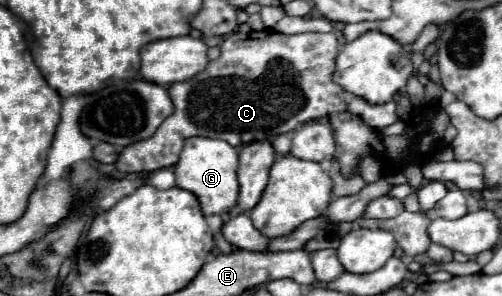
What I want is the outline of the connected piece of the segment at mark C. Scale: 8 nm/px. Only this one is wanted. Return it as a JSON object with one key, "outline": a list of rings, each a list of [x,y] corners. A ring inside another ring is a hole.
{"outline":[[[262,30],[262,32],[256,32],[256,34],[250,34],[246,40],[236,40],[232,42],[232,38],[226,38],[220,46],[222,54],[212,60],[206,70],[202,70],[198,76],[194,76],[192,80],[186,80],[186,82],[176,82],[168,88],[168,94],[172,98],[172,104],[174,104],[174,112],[158,126],[158,132],[154,132],[150,138],[146,140],[140,140],[140,142],[134,142],[130,146],[126,146],[118,160],[114,162],[114,166],[124,172],[124,174],[132,174],[132,172],[154,172],[154,170],[160,170],[160,168],[170,168],[178,162],[178,156],[180,156],[180,150],[184,146],[184,140],[186,138],[192,138],[192,136],[206,136],[206,138],[220,138],[220,140],[226,140],[230,146],[242,146],[242,144],[248,144],[252,140],[272,140],[280,134],[288,134],[292,132],[296,126],[304,124],[304,122],[310,122],[310,120],[318,120],[318,118],[324,118],[328,114],[334,114],[334,112],[344,112],[346,110],[346,102],[342,98],[344,90],[332,80],[332,74],[334,74],[334,60],[338,56],[338,40],[336,40],[336,34],[334,32],[328,32],[328,34],[316,34],[316,32],[306,32],[306,34],[294,34],[294,36],[286,36],[286,34],[278,34],[274,30]]]}

